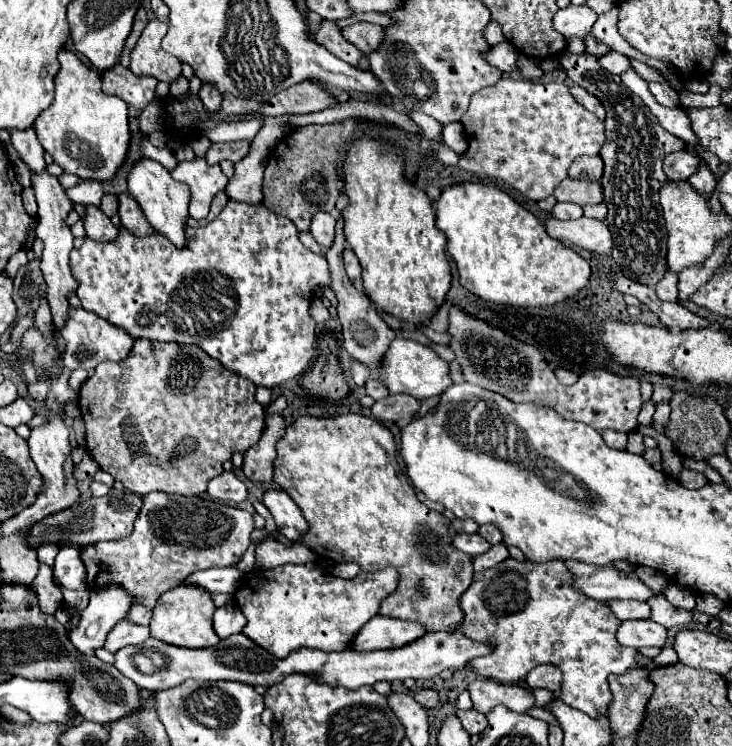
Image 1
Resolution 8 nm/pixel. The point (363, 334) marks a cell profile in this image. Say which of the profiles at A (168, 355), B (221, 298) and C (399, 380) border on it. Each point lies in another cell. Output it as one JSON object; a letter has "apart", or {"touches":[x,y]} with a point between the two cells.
{"A":"apart","B":{"touches":[329,270]},"C":{"touches":[385,353]}}

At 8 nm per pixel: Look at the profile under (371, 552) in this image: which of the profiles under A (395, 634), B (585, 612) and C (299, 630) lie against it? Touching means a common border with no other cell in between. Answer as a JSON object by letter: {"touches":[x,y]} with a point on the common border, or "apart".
{"A":{"touches":[406,620]},"B":{"touches":[459,601]},"C":{"touches":[384,568]}}

